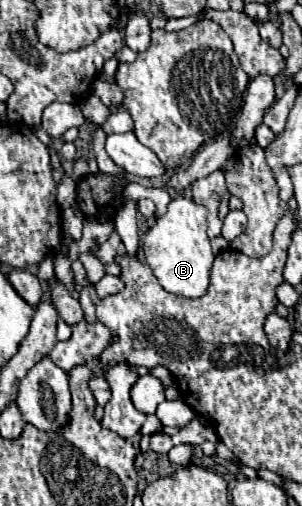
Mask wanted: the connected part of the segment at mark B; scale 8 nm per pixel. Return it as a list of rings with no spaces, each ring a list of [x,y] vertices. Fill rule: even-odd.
[[[183,196],[171,200],[167,214],[145,234],[143,252],[155,278],[167,292],[183,298],[201,298],[209,288],[209,272],[215,260],[207,236],[207,208]]]

